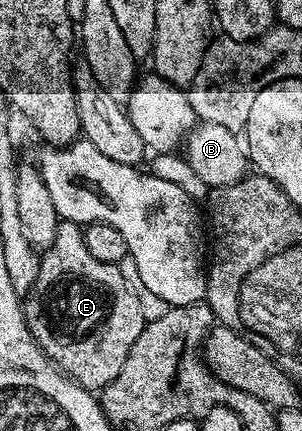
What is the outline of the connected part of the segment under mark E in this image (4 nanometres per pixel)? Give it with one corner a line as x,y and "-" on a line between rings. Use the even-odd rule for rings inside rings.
60,221
52,244
43,250
38,279
23,298
28,329
49,361
80,386
99,391
118,379
134,339
146,324
138,295
130,291
119,265
94,259
84,242
84,230
73,221

